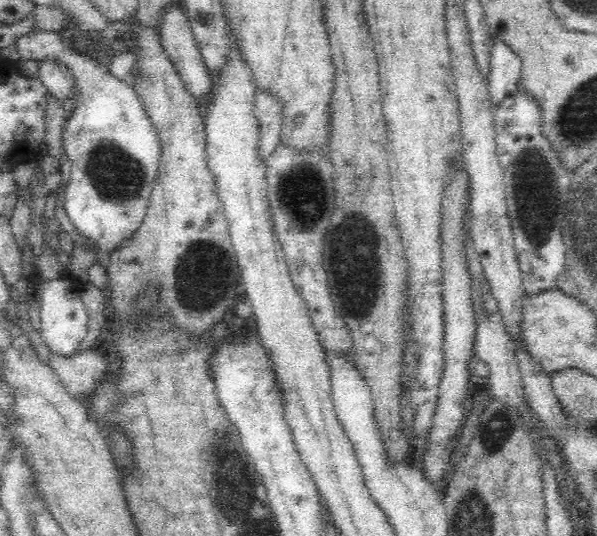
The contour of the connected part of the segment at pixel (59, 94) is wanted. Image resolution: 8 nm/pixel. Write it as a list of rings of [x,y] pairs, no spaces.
[[[48,61],[39,62],[39,73],[43,85],[60,101],[68,101],[74,95],[76,82],[74,74],[62,64]]]

